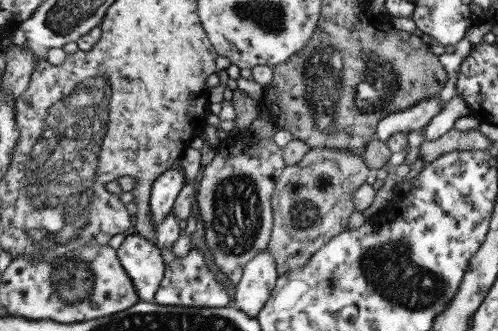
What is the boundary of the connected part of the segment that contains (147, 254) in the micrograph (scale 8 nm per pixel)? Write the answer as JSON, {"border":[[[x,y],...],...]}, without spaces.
{"border":[[[130,235],[119,248],[119,258],[132,276],[144,302],[155,303],[167,278],[162,249],[142,235]]]}

